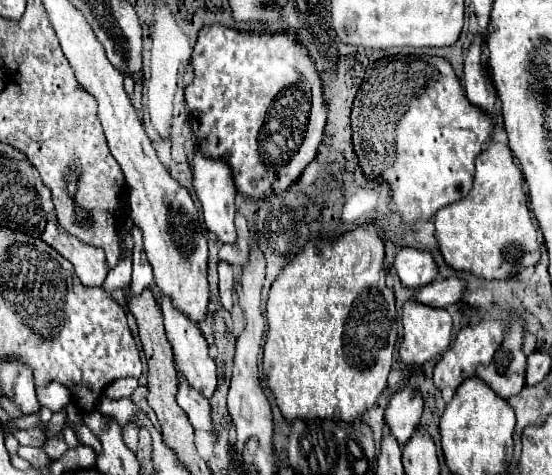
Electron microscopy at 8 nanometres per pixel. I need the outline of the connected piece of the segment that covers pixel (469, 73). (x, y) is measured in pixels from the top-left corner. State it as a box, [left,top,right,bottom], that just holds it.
[462,39,500,117]

